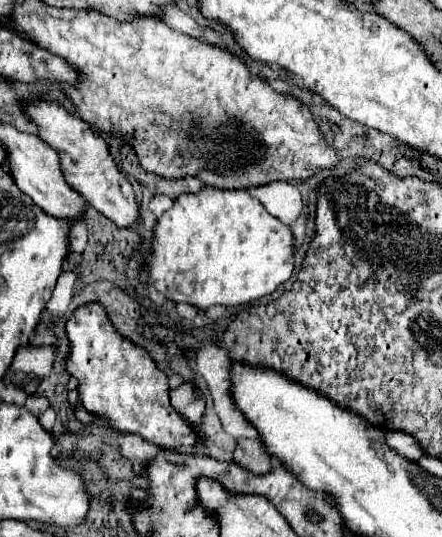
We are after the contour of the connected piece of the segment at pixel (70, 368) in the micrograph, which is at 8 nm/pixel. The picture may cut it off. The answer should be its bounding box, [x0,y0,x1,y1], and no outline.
[65,302,199,448]

